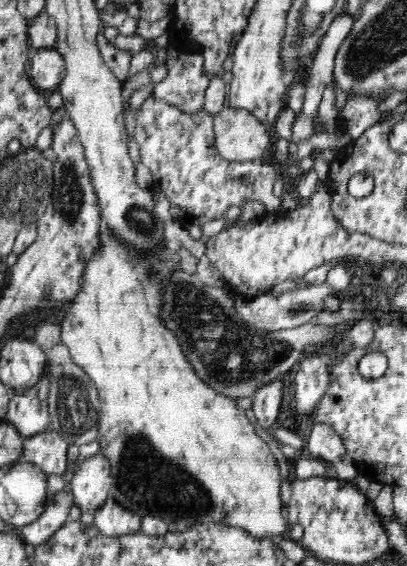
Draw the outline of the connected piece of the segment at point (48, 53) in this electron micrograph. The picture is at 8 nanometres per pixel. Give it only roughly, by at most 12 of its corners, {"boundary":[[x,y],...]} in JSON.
{"boundary":[[40,48],[28,63],[34,87],[54,92],[66,71],[62,54]]}

